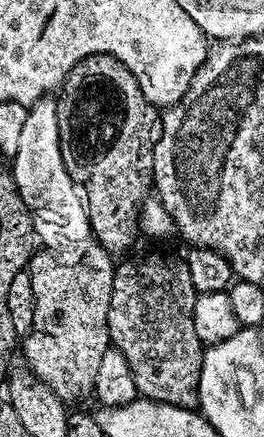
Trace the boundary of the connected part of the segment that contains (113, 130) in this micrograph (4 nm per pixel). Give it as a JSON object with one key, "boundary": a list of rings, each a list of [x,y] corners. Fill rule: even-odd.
{"boundary":[[[105,53],[90,55],[73,67],[70,71],[70,75],[64,80],[63,86],[59,90],[56,110],[58,111],[58,139],[62,147],[62,163],[66,163],[66,171],[70,175],[70,179],[84,194],[84,199],[88,206],[88,222],[92,225],[95,240],[100,240],[97,242],[99,242],[103,248],[107,249],[109,253],[119,255],[128,245],[128,220],[130,220],[131,217],[133,220],[133,218],[137,216],[138,210],[141,208],[142,202],[146,197],[144,188],[146,188],[147,185],[149,188],[150,185],[152,175],[152,152],[156,146],[161,114],[158,112],[157,106],[151,105],[146,99],[146,95],[142,95],[142,87],[138,87],[138,79],[134,79],[132,72],[116,57],[111,57]]]}

